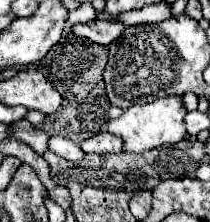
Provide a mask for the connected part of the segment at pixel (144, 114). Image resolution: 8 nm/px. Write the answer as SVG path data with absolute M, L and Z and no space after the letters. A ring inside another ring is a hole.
M166 96L156 102L150 102L144 106L132 106L124 110L120 118L108 122L108 132L124 140L126 152L144 152L144 150L152 150L164 144L176 144L184 140L186 136L184 116L186 116L186 108L182 104L182 96Z

